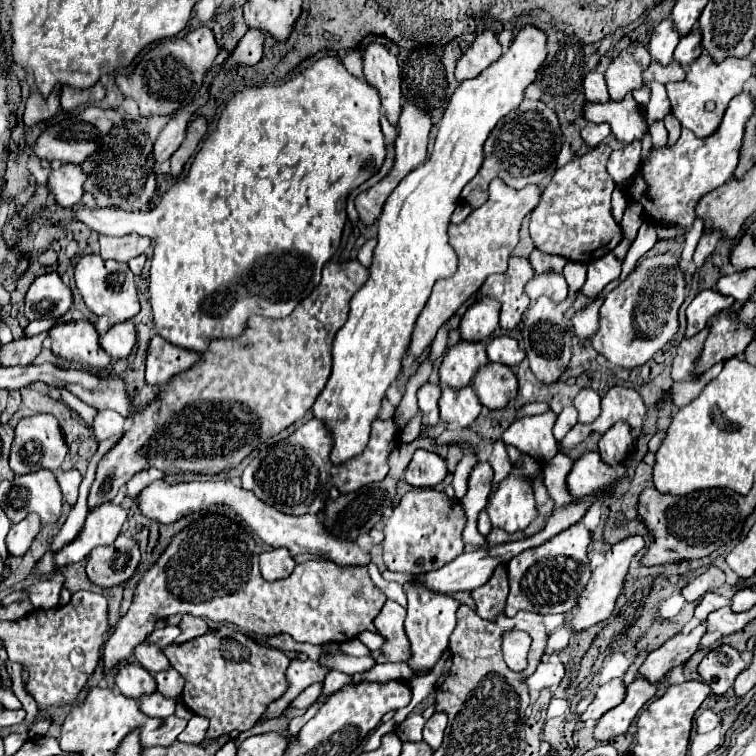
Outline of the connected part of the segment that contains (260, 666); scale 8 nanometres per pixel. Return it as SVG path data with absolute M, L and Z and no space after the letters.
M221 626L181 646L171 644L163 652L171 662L175 660L175 670L185 678L185 688L181 692L185 706L191 708L193 714L209 718L209 740L225 732L245 732L253 728L267 704L287 690L285 670L289 658L285 652L257 644L231 626Z

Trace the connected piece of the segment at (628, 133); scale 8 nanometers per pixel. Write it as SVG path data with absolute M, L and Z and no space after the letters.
M627 94L621 102L615 102L615 100L609 100L603 104L585 102L581 108L581 114L585 120L595 124L601 124L601 122L611 124L613 134L623 144L641 140L647 130L647 126L643 126L643 112L631 94Z

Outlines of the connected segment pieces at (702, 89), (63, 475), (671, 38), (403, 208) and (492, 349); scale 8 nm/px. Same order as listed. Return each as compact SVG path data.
M703 52L693 64L687 66L687 76L683 82L667 84L671 114L681 122L683 128L689 128L695 136L707 138L719 128L729 100L743 90L743 84L751 74L753 74L753 64L749 58L729 56L723 62L715 62L711 56L707 56L707 52Z
M65 470L65 472L55 472L55 478L59 482L59 488L63 492L63 498L67 504L77 502L77 490L81 484L81 474L77 470Z
M663 20L651 34L649 52L659 64L669 64L673 60L673 50L679 44L679 32L675 30L673 20Z
M523 26L511 46L495 60L491 66L487 66L477 78L473 80L463 80L459 88L453 92L449 106L441 118L439 132L435 138L433 154L417 166L417 170L411 170L399 186L393 190L393 194L387 198L385 208L377 220L379 226L379 242L375 248L373 264L369 268L371 276L367 284L351 298L351 312L343 328L335 334L333 340L333 372L319 394L319 398L313 404L313 416L323 420L335 440L331 460L335 464L341 464L355 454L361 454L369 442L369 432L371 432L371 422L377 418L377 412L381 410L381 400L391 386L391 382L397 380L401 372L401 358L407 352L409 340L411 340L411 330L415 326L415 318L419 316L419 310L423 310L431 286L447 278L455 272L455 250L451 250L447 242L447 228L451 214L459 202L459 194L463 186L479 172L481 162L483 162L483 142L487 140L489 132L495 128L495 124L515 110L521 100L525 88L537 78L539 68L543 66L547 58L547 36L543 30L535 26Z
M507 334L489 340L487 356L489 356L489 362L499 362L499 364L505 364L505 366L511 366L511 368L515 368L525 358L517 340L507 336Z

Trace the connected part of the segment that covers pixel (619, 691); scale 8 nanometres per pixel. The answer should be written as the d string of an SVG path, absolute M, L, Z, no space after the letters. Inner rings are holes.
M615 678L603 686L599 686L593 702L589 704L589 708L581 714L581 720L599 720L607 710L615 708L621 700L623 700L623 692L625 692L625 684L621 678Z

